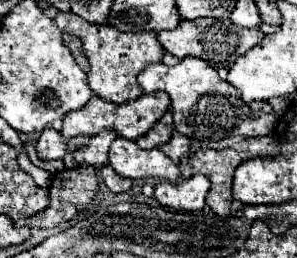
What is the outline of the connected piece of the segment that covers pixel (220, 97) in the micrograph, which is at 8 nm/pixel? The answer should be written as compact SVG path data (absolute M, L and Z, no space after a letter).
M188 56L176 66L148 66L138 74L138 84L146 94L164 91L170 96L174 110L174 128L180 134L188 136L194 148L204 148L212 140L222 140L238 134L244 138L272 134L278 120L274 112L250 112L248 104L244 104L240 98L240 90L230 82L222 80L218 72L200 58Z

